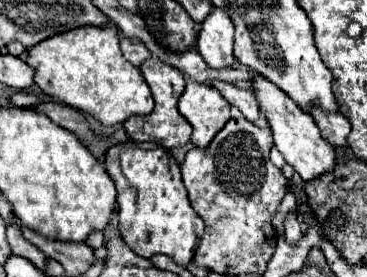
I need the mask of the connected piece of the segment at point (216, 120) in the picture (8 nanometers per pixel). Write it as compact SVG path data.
M189 82L185 92L179 98L179 112L193 126L191 142L199 148L205 148L211 138L225 126L231 118L231 104L221 96L221 92L211 84Z

